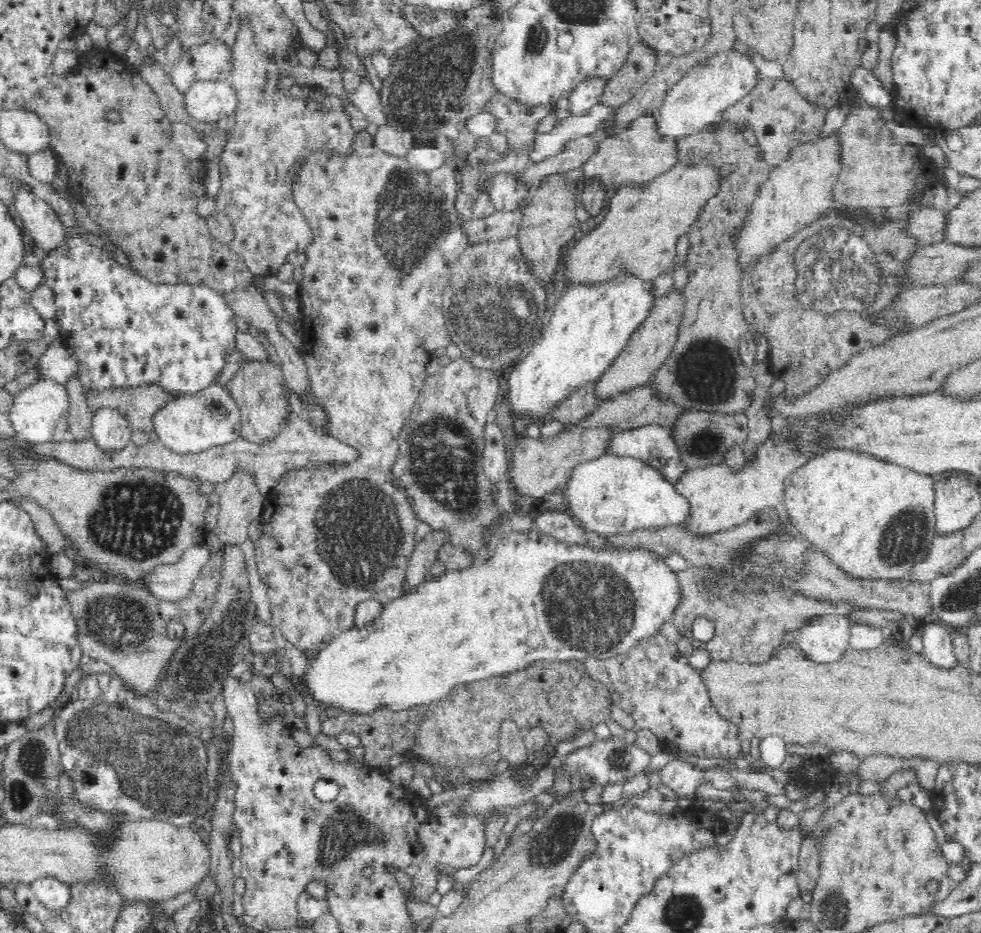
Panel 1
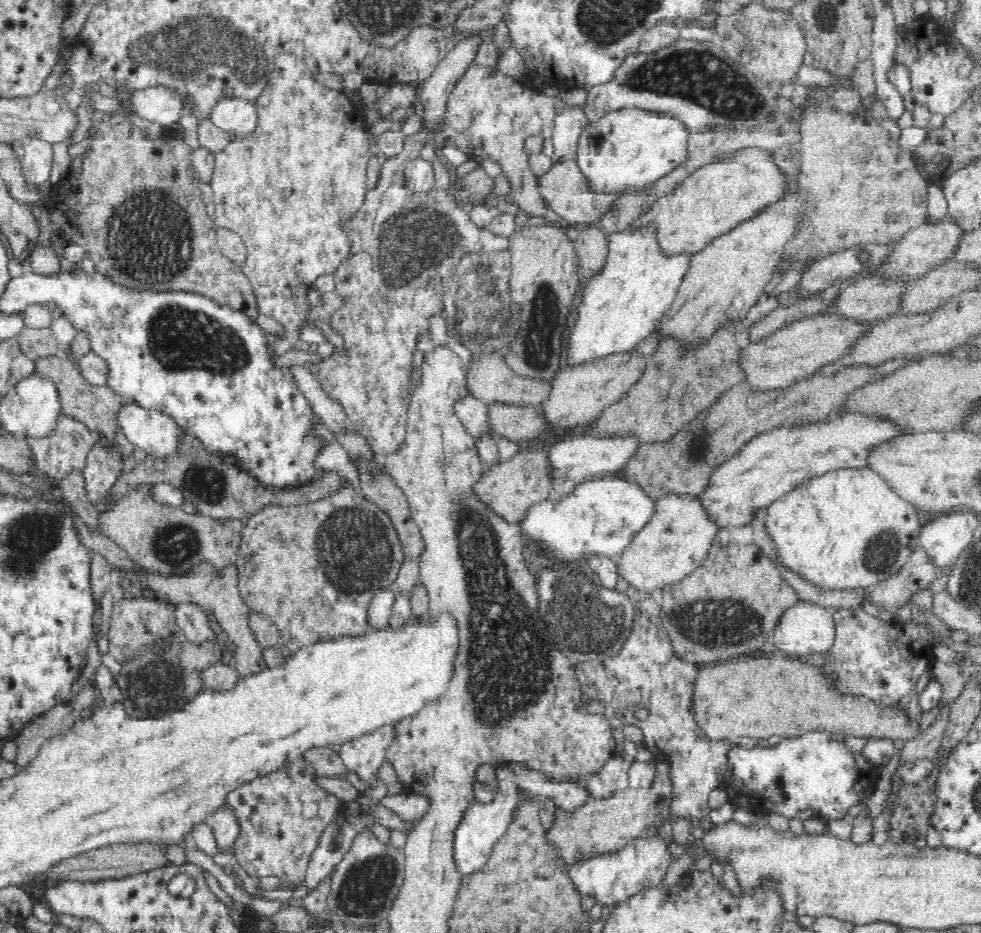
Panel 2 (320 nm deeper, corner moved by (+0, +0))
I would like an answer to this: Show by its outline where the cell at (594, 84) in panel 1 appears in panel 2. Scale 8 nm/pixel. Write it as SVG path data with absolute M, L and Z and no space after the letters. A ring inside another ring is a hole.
M567 106L563 109L553 122L553 140L554 158L556 160L573 158L577 150L577 143L580 135L588 124L586 111L584 107Z

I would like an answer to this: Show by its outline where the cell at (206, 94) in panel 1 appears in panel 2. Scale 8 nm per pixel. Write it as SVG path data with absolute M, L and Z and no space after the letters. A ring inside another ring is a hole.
M235 96L217 98L209 107L207 117L233 137L247 135L257 123L255 103Z

